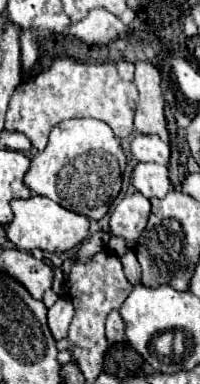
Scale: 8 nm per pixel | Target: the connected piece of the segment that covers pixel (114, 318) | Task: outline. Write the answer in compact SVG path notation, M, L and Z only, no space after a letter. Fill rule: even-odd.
M117 309L111 311L109 317L107 317L107 339L111 343L117 343L117 341L125 339L125 323L123 323L121 313Z

